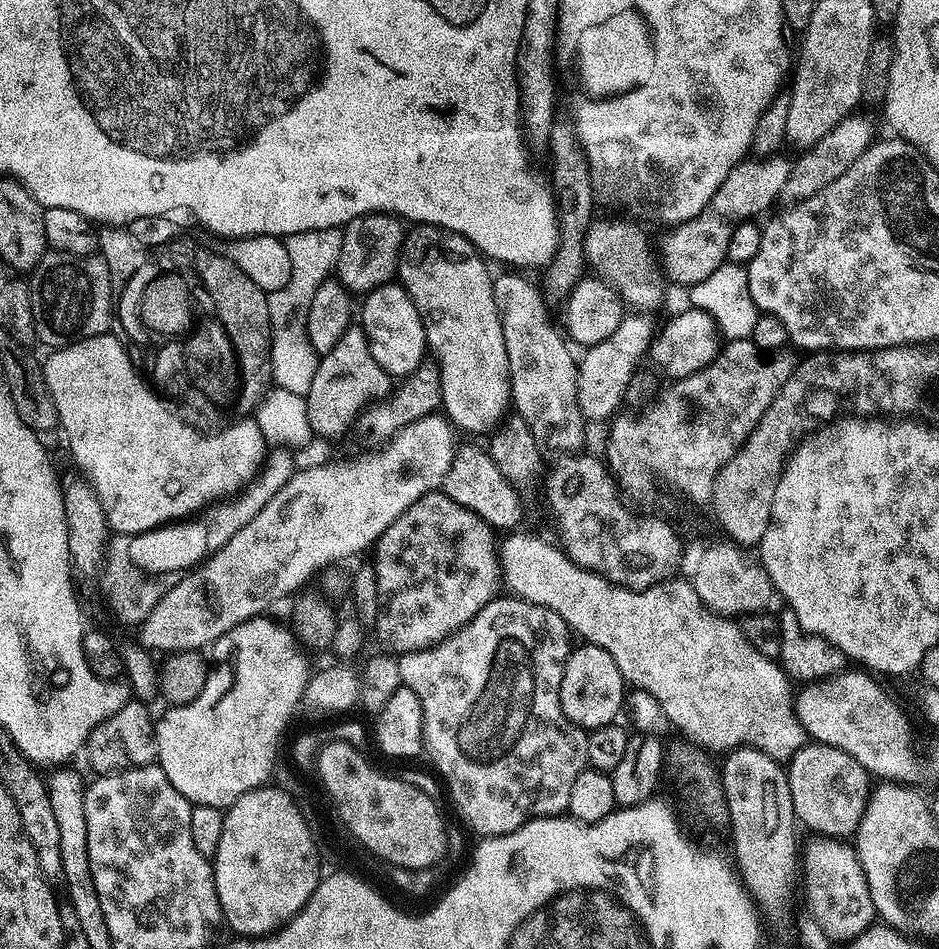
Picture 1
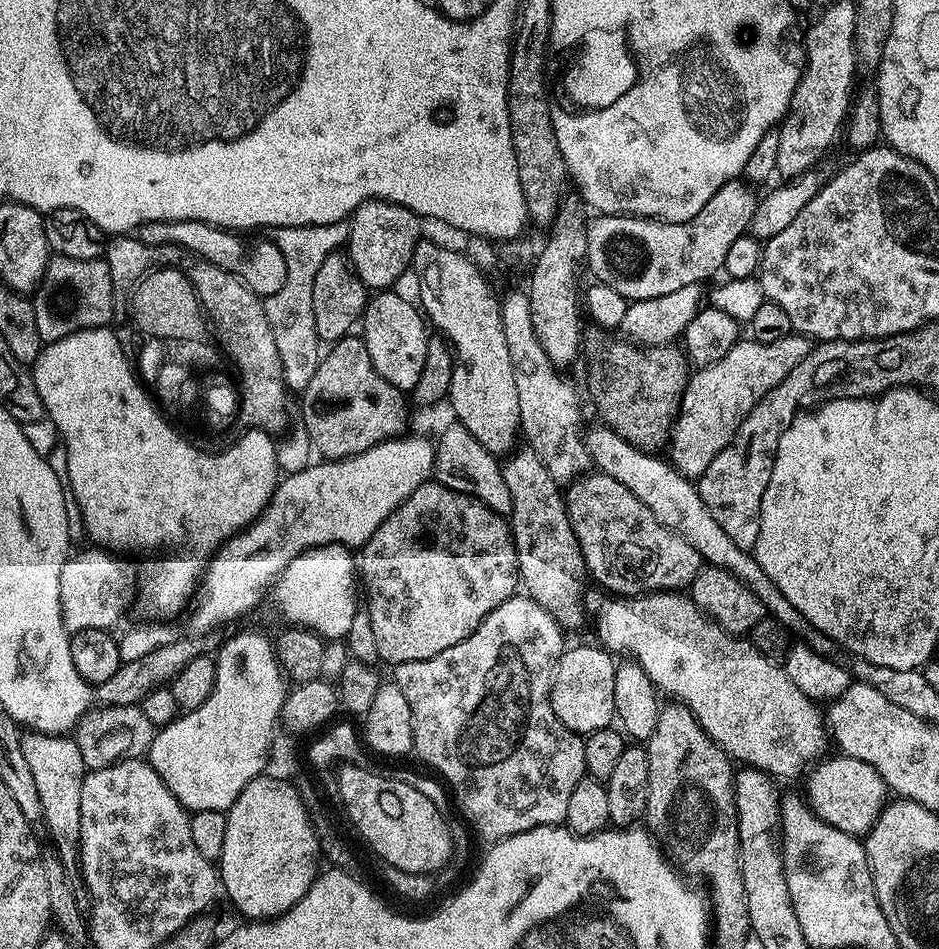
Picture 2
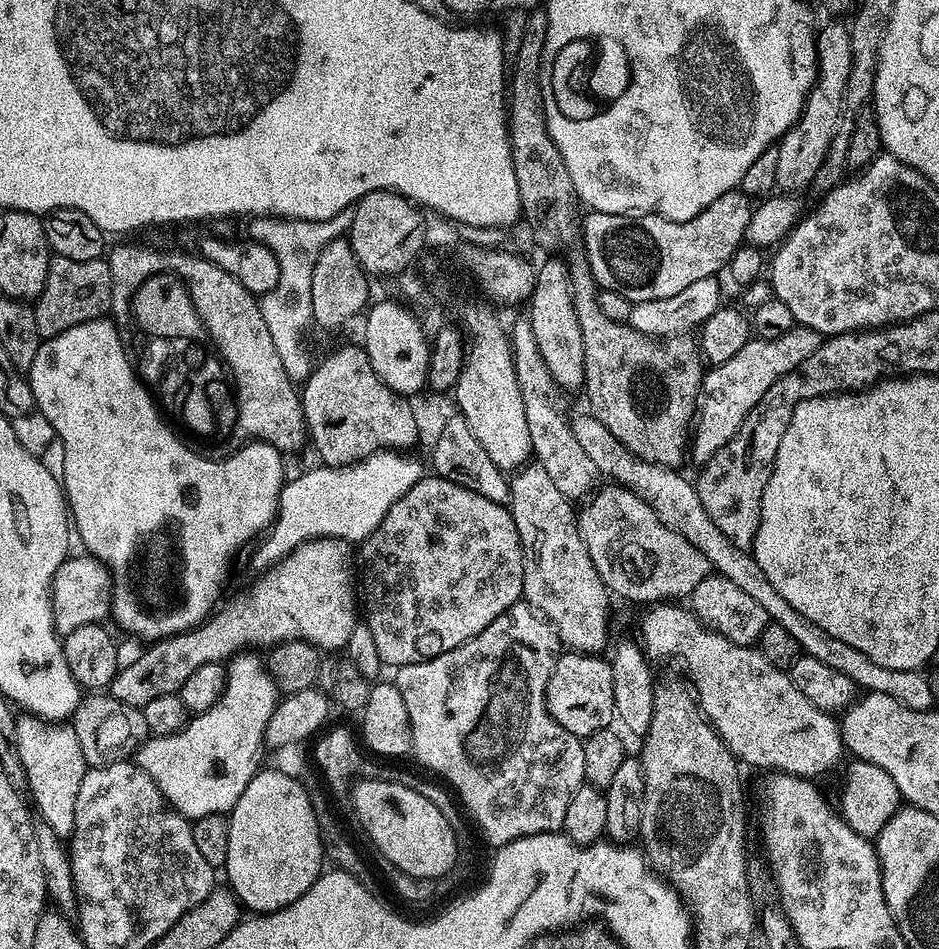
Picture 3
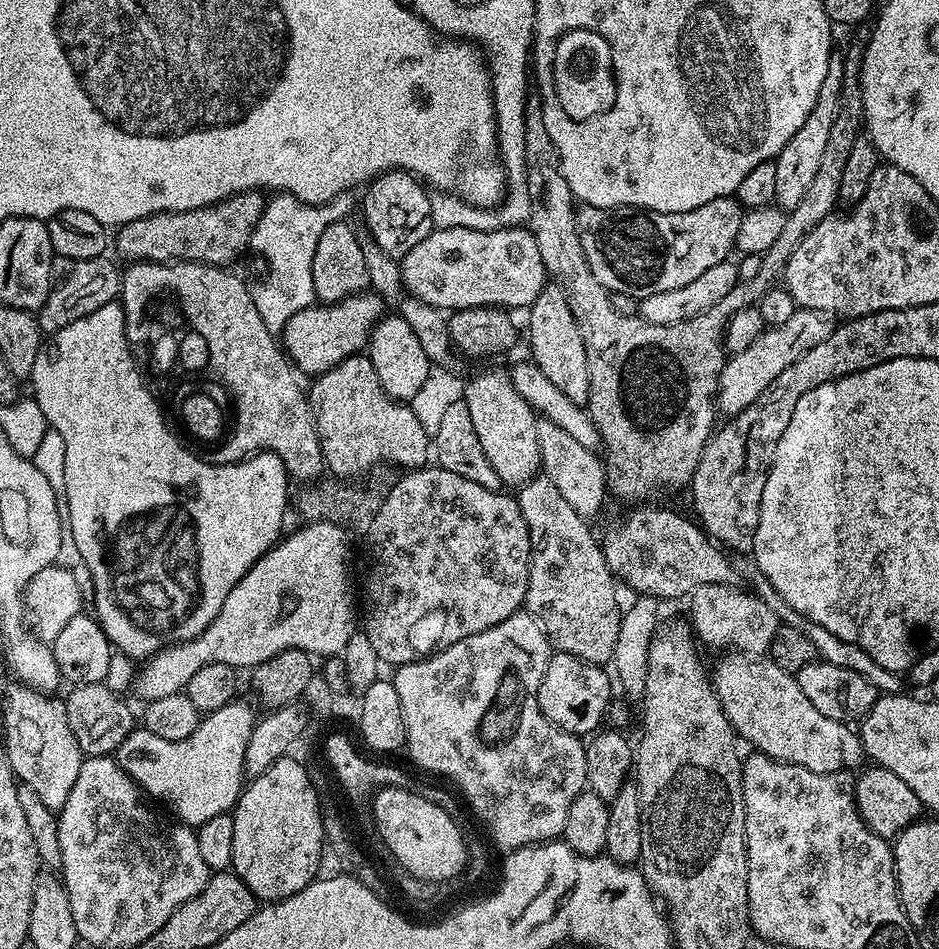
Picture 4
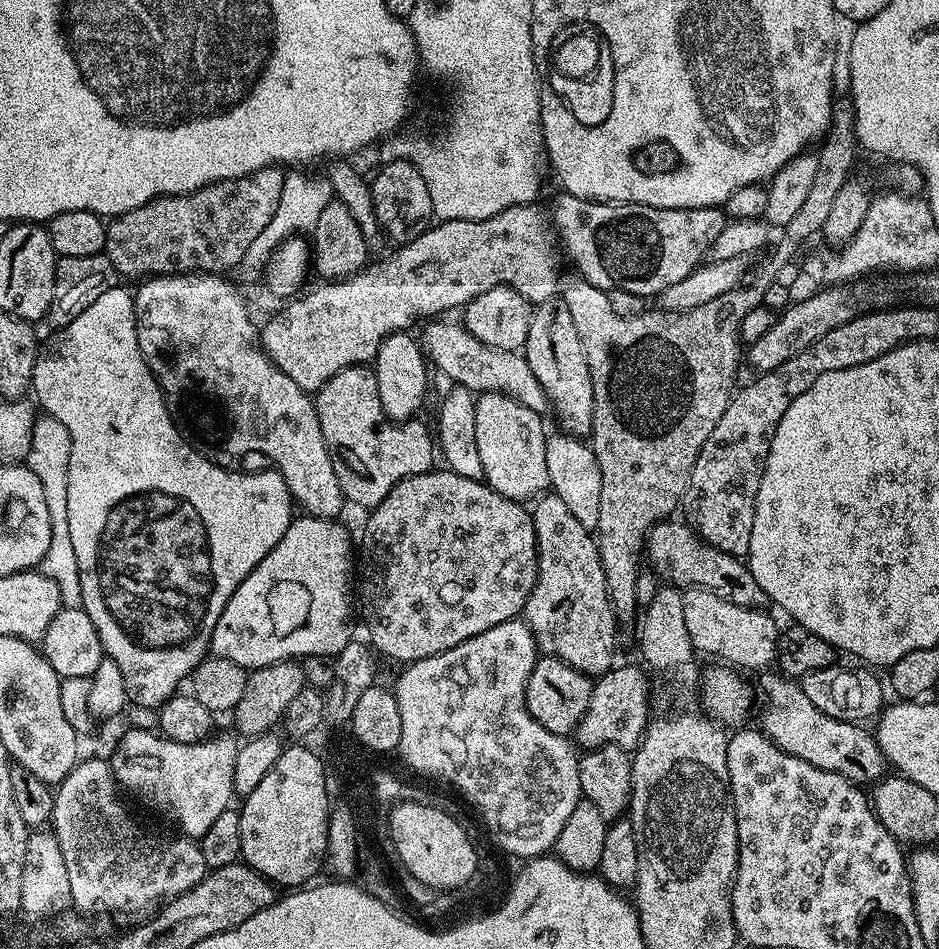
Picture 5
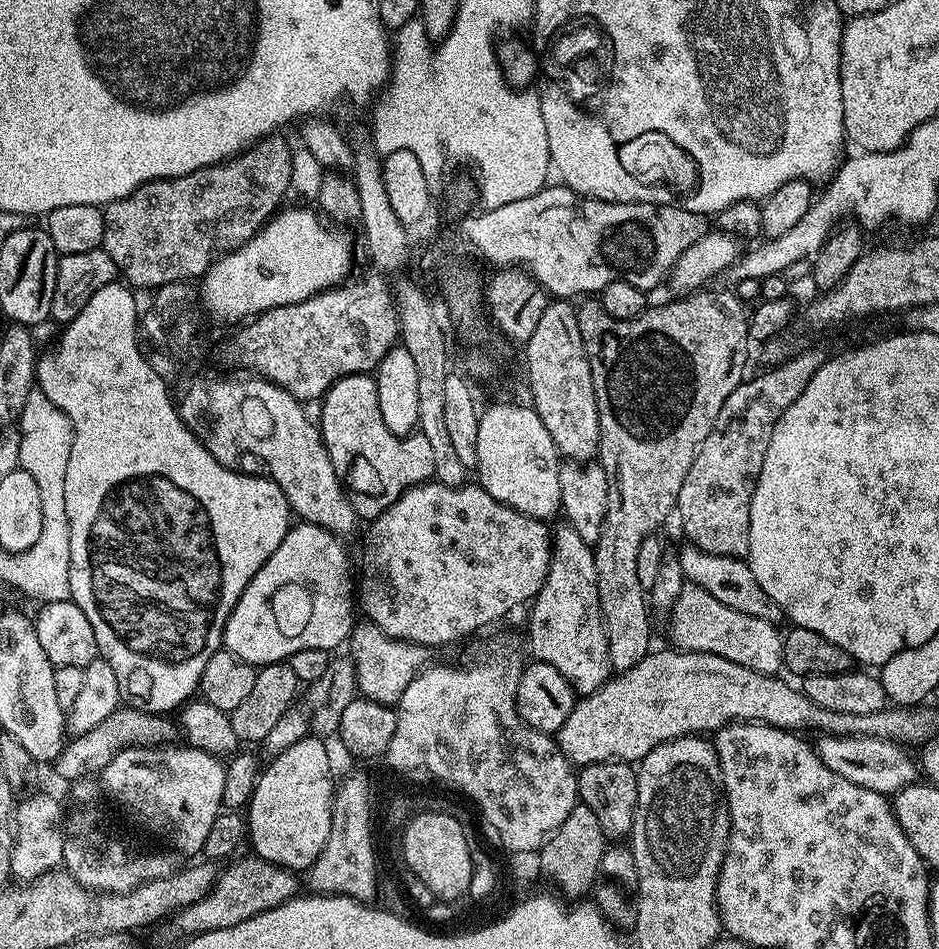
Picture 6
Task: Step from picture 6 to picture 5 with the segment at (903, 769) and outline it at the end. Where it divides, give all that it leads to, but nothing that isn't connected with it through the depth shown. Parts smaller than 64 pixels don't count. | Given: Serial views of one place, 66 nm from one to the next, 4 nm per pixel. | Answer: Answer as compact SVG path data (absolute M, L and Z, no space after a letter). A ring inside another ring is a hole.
M772 674L761 675L764 677L760 680L760 686L758 684L759 691L764 691L765 700L764 709L760 712L759 731L769 736L775 744L782 750L786 750L788 754L794 754L796 758L802 758L804 762L810 762L810 766L815 768L821 768L834 774L842 774L853 784L868 786L885 775L886 761L884 755L878 746L875 735L869 729L868 732L864 729L867 727L860 724L851 724L845 720L835 720L826 714L822 714L822 710L818 710L814 706L814 702L810 702L810 698L806 698L806 694L802 694L800 685L795 679L783 674L768 675Z

